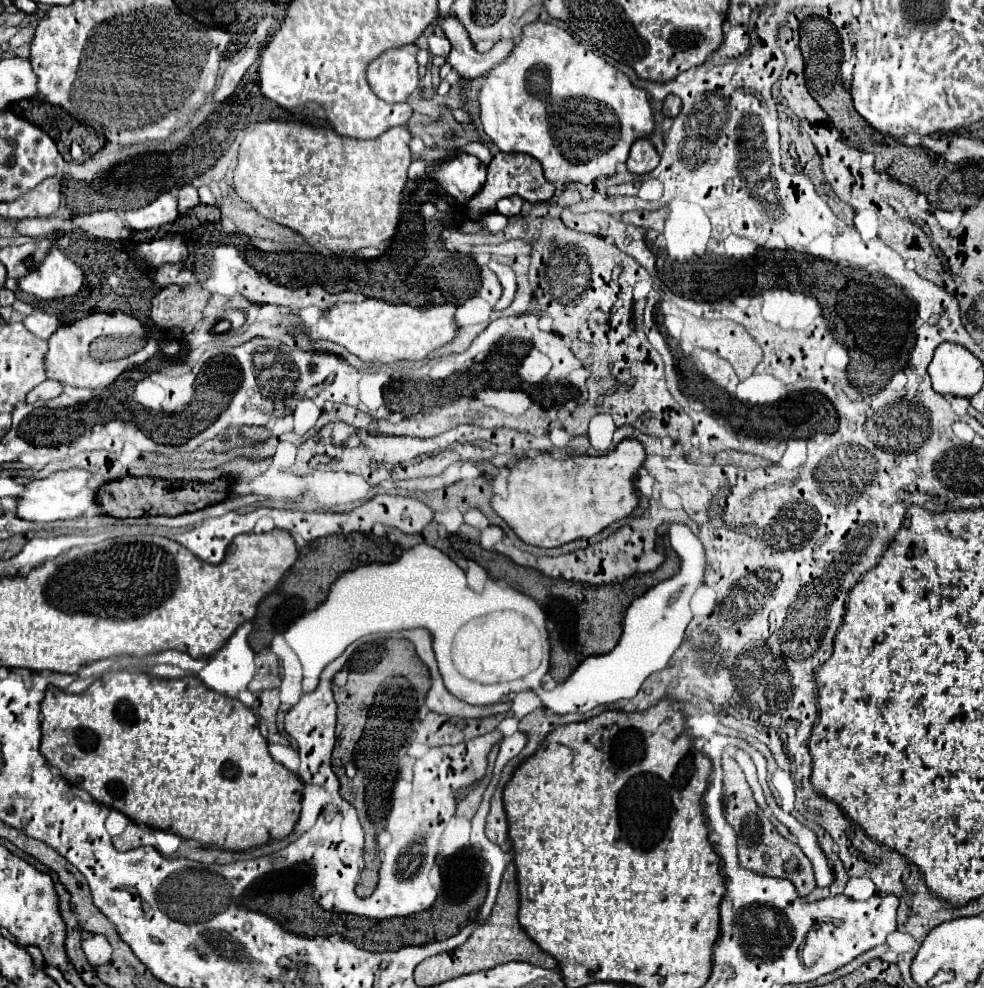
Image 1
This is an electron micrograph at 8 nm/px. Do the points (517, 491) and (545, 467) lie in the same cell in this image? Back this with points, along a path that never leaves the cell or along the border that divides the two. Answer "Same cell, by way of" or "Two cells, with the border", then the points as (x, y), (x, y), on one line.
Same cell, by way of (538, 489)

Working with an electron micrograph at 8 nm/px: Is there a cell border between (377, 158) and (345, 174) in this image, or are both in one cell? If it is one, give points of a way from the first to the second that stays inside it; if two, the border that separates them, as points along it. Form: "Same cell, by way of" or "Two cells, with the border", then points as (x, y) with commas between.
Same cell, by way of (374, 165)

